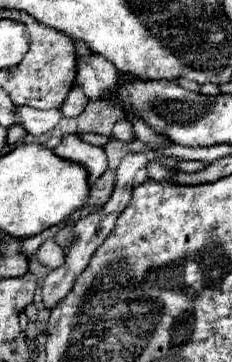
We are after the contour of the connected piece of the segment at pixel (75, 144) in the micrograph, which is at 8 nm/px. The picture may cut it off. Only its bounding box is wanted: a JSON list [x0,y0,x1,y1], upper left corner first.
[53,134,107,184]

